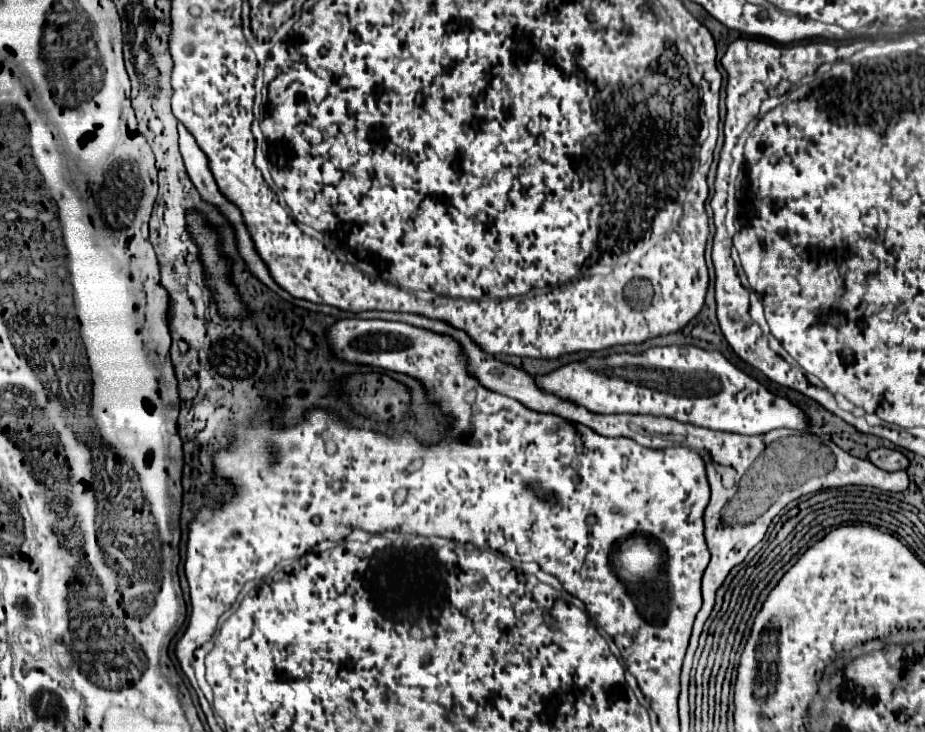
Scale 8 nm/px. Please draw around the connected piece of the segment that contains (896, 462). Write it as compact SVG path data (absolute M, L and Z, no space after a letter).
M876 448L868 454L868 460L876 464L882 470L906 470L908 468L908 458L902 452L888 450L888 448Z

